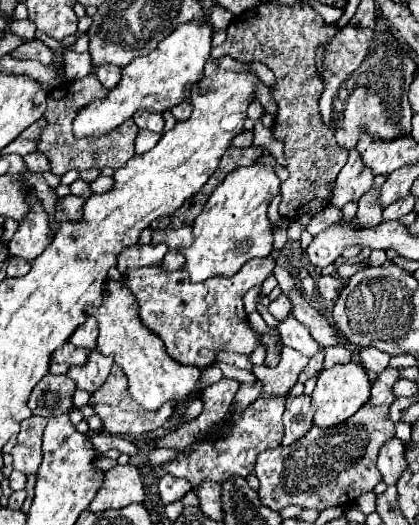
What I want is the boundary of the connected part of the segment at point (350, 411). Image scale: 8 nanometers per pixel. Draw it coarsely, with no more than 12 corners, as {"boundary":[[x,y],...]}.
{"boundary":[[338,363],[318,377],[314,425],[346,421],[368,401],[362,363]]}

